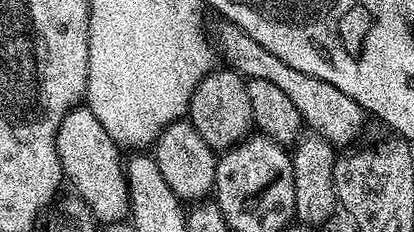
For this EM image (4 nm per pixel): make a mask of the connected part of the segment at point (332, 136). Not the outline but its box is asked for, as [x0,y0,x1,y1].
[216,23,366,147]

